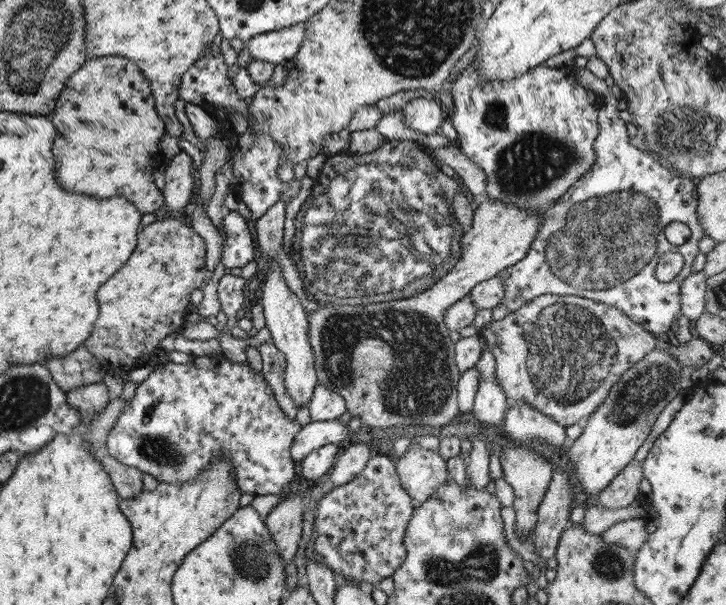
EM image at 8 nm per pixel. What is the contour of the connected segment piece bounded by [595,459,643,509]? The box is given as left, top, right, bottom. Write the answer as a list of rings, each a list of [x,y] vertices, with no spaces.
[[[633,459],[620,471],[601,492],[596,494],[595,505],[608,509],[623,508],[642,496],[639,491],[643,475],[642,462]]]

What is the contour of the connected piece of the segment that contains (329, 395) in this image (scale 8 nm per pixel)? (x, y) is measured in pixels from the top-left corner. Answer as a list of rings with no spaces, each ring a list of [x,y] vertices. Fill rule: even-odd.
[[[317,384],[307,406],[311,422],[318,423],[335,420],[346,411],[343,398],[337,391]]]

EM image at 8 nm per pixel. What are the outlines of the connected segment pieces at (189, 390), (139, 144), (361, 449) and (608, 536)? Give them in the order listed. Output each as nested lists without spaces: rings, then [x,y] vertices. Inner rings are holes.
[[[190,356],[189,360],[183,364],[178,364],[166,360],[162,364],[157,364],[148,374],[147,378],[135,387],[134,396],[128,400],[127,408],[121,411],[116,418],[115,424],[111,427],[110,433],[107,435],[103,451],[112,456],[125,466],[129,466],[153,476],[158,482],[189,482],[195,480],[203,469],[207,469],[207,465],[211,463],[211,459],[220,454],[231,463],[233,467],[233,478],[235,486],[240,494],[279,494],[283,488],[289,486],[291,480],[297,479],[297,464],[291,460],[289,447],[295,438],[296,432],[301,430],[301,425],[295,419],[290,419],[284,415],[281,408],[278,407],[274,394],[268,385],[268,382],[262,377],[261,373],[254,372],[246,362],[237,363],[229,361],[222,356]]]
[[[119,55],[85,60],[73,74],[70,74],[53,104],[48,118],[55,127],[51,152],[59,186],[71,194],[91,198],[119,196],[131,202],[131,206],[135,206],[135,210],[141,215],[161,213],[163,194],[155,187],[152,174],[160,163],[165,162],[158,147],[159,139],[165,134],[164,122],[155,112],[151,84],[137,65]]]
[[[358,443],[346,448],[340,453],[333,469],[330,470],[330,482],[332,482],[335,487],[349,482],[363,470],[365,463],[367,463],[373,455],[374,453],[365,443]]]
[[[649,519],[618,520],[605,528],[599,536],[607,544],[618,544],[631,551],[637,550],[648,539],[649,533],[645,531]]]

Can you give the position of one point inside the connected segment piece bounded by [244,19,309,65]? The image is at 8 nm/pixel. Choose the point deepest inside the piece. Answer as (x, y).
(279, 46)

